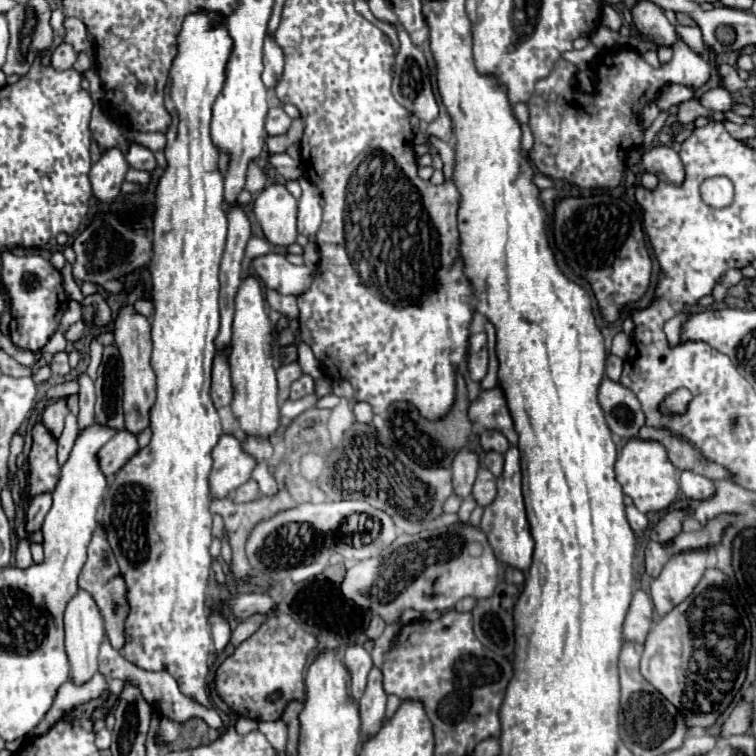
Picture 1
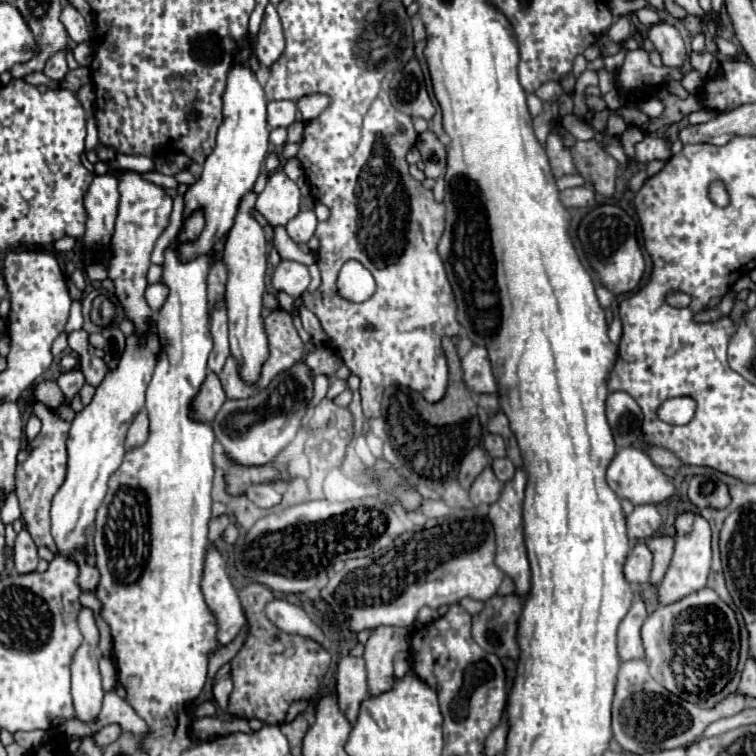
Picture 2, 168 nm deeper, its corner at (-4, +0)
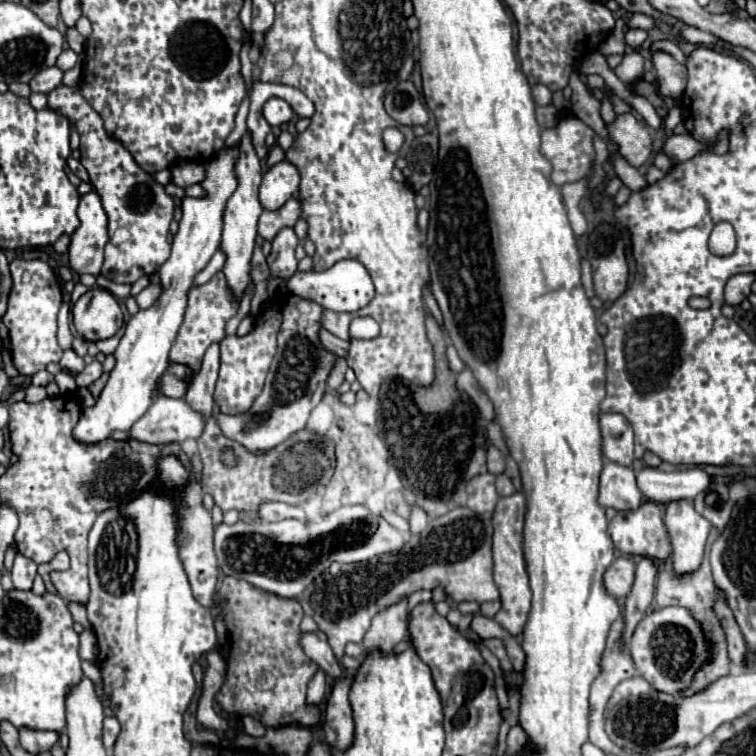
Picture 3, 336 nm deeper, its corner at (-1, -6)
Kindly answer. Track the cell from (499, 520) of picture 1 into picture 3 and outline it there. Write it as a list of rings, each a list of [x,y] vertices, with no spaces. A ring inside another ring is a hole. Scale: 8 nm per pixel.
[[[515,492],[511,496],[503,496],[497,502],[493,514],[493,576],[495,584],[501,592],[501,610],[495,614],[495,622],[499,622],[509,634],[517,636],[523,630],[527,620],[527,612],[531,608],[531,590],[523,560],[523,516],[525,516],[525,496]]]

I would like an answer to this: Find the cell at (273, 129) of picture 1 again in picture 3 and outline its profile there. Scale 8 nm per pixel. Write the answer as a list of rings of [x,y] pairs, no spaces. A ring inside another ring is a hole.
[[[271,98],[263,106],[263,116],[271,126],[281,126],[293,118],[293,110],[283,98]]]

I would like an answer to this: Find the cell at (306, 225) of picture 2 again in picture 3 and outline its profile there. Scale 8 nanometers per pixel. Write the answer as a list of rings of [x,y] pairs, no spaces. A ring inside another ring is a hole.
[[[285,228],[277,234],[277,238],[271,242],[273,246],[271,256],[267,258],[273,276],[289,278],[291,274],[297,272],[297,258],[295,258],[297,244],[299,244],[299,238],[293,228]]]

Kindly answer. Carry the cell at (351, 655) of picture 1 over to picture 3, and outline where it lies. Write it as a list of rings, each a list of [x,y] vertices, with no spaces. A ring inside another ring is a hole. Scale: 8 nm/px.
[[[349,674],[337,680],[325,710],[325,726],[323,726],[325,740],[339,750],[347,750],[353,742],[353,716],[349,704],[351,684],[353,684],[353,676]]]

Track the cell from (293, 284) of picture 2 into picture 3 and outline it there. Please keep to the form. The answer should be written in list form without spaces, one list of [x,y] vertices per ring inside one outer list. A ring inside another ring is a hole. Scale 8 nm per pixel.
[[[341,260],[325,272],[315,272],[315,270],[299,272],[297,270],[293,276],[287,278],[287,290],[295,296],[313,300],[333,312],[357,312],[357,310],[365,308],[369,304],[369,300],[375,296],[371,276],[365,270],[365,266],[361,266],[361,262],[357,262],[357,260]]]

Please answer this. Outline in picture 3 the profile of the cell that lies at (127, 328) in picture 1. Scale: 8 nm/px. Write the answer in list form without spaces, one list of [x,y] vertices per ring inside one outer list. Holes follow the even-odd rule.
[[[59,86],[49,94],[49,108],[57,114],[69,116],[81,134],[81,164],[89,172],[89,180],[95,192],[101,196],[103,208],[109,216],[109,238],[113,238],[117,228],[129,230],[129,240],[123,244],[105,246],[105,262],[101,274],[113,282],[133,284],[141,276],[155,272],[171,252],[169,244],[169,224],[173,220],[173,198],[165,192],[161,184],[153,180],[151,174],[143,172],[133,156],[123,148],[121,142],[107,136],[101,116],[87,104],[79,88]]]

